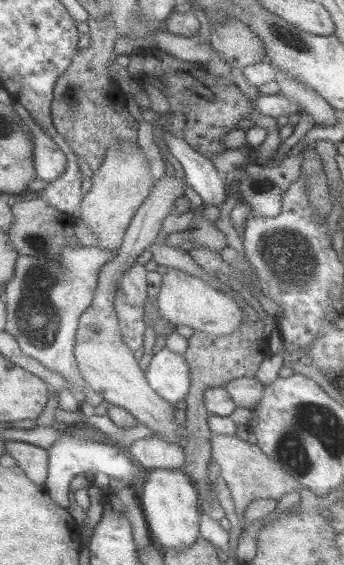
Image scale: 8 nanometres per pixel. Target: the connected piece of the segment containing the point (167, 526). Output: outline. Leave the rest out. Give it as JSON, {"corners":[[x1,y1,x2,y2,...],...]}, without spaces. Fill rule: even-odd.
{"corners":[[180,468,150,469,139,486,142,506,150,536,169,549,186,549,200,536,201,502,192,478]]}

